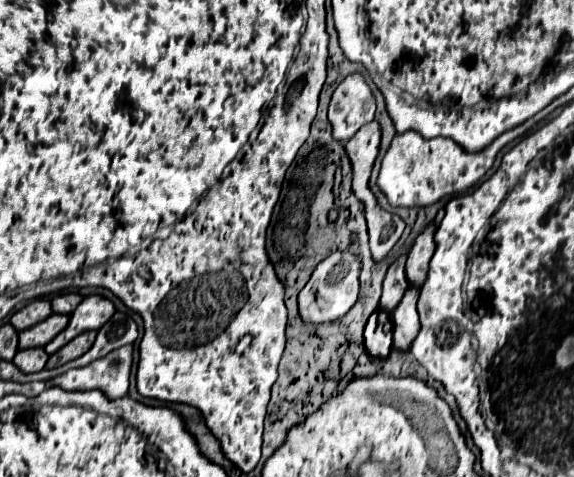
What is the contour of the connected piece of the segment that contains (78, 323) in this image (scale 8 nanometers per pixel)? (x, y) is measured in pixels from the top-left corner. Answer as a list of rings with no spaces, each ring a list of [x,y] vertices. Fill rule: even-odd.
[[[89,295],[81,301],[81,305],[71,313],[71,321],[69,325],[53,339],[45,345],[47,355],[53,355],[55,351],[59,351],[65,343],[69,343],[71,339],[75,339],[77,335],[85,333],[85,331],[97,331],[101,329],[111,315],[115,313],[115,307],[109,299],[101,297],[101,295]]]

